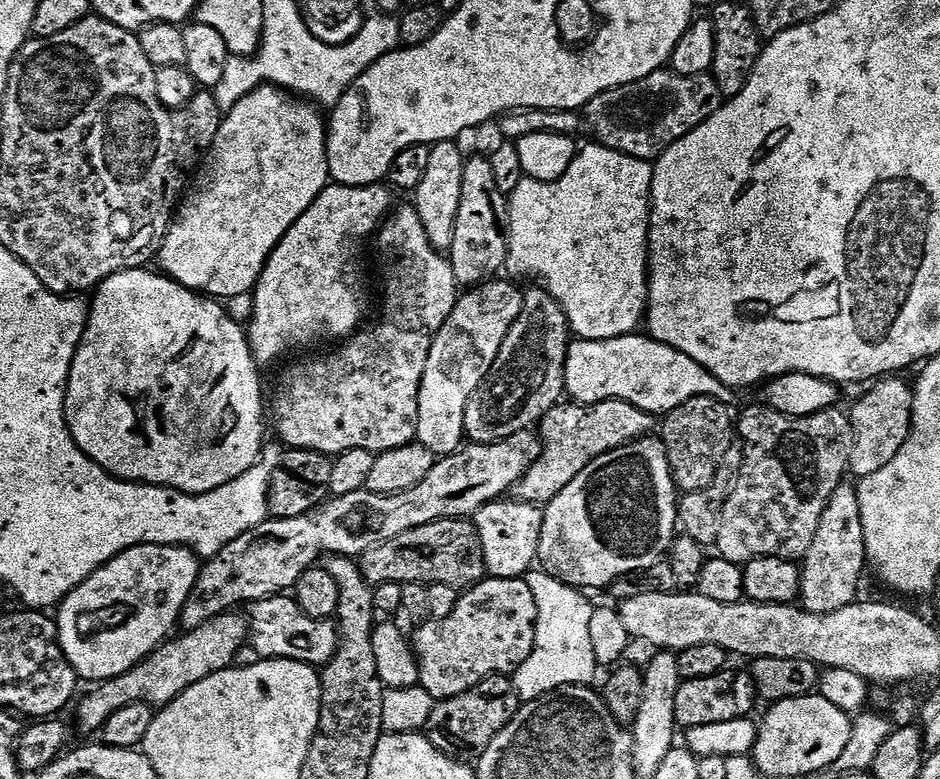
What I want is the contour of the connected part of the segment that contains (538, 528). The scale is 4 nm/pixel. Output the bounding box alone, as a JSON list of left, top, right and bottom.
[474,498,543,580]

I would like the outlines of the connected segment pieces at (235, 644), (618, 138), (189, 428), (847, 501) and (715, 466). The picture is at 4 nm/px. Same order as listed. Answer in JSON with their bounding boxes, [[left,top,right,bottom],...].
[[76,611,250,733],[582,70,721,162],[64,268,266,496],[799,482,868,616],[662,396,734,493]]

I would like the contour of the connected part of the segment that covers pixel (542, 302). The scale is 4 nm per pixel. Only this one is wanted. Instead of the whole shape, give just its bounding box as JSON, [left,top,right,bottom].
[464,286,569,444]

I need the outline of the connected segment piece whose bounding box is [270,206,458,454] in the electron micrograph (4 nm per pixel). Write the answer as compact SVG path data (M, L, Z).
M393 207L375 233L375 244L380 255L380 272L384 275L384 309L380 312L380 324L365 327L347 337L337 347L341 348L329 356L290 365L280 376L280 393L273 404L271 401L270 412L276 415L276 432L288 443L289 449L305 448L325 454L370 450L379 454L416 440L418 394L426 358L430 358L430 346L438 330L442 330L446 318L450 318L454 310L458 285L449 257L440 253L430 238L426 238L426 230L415 207Z

